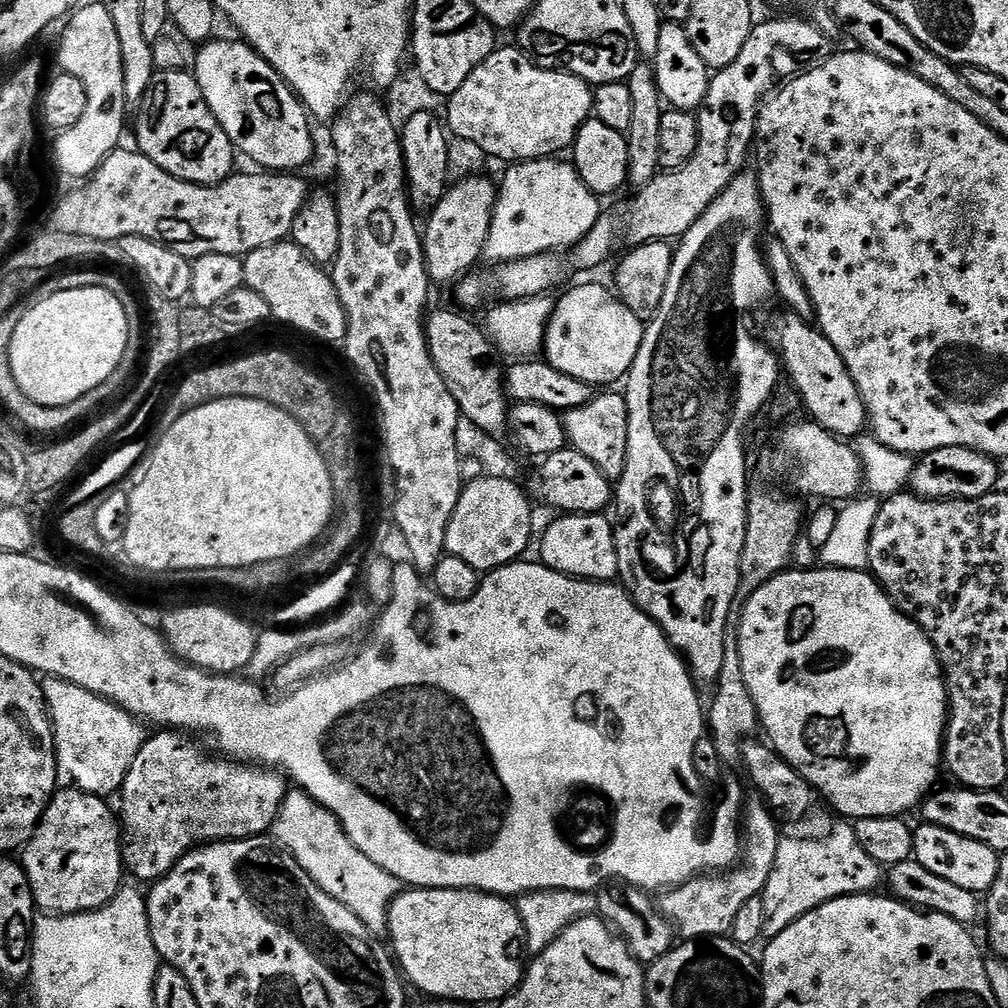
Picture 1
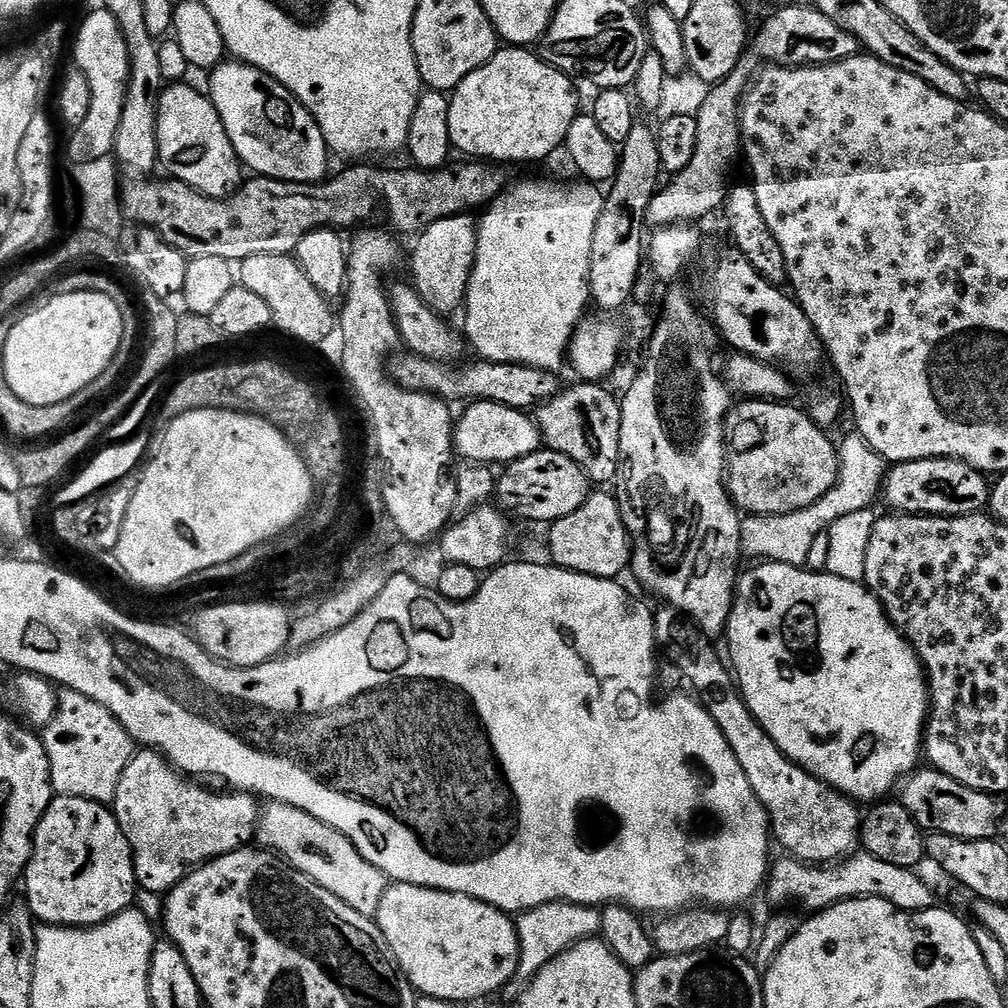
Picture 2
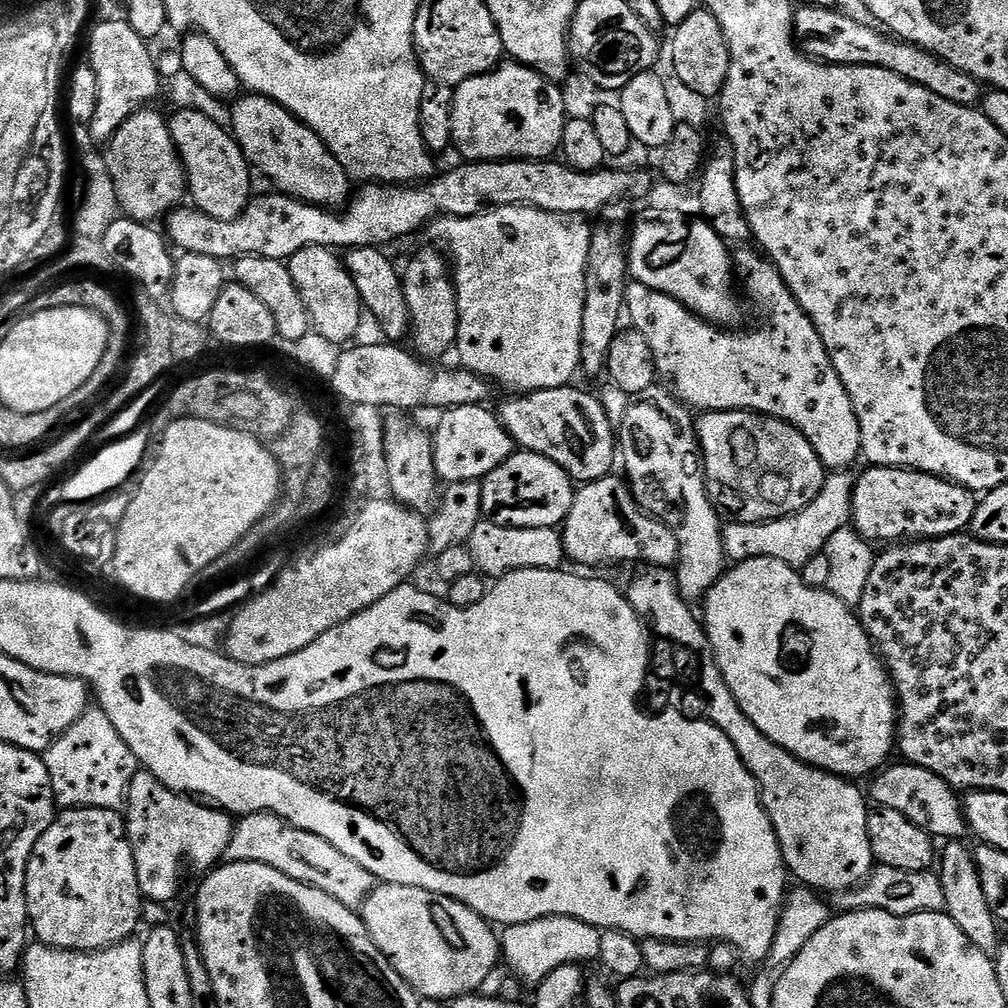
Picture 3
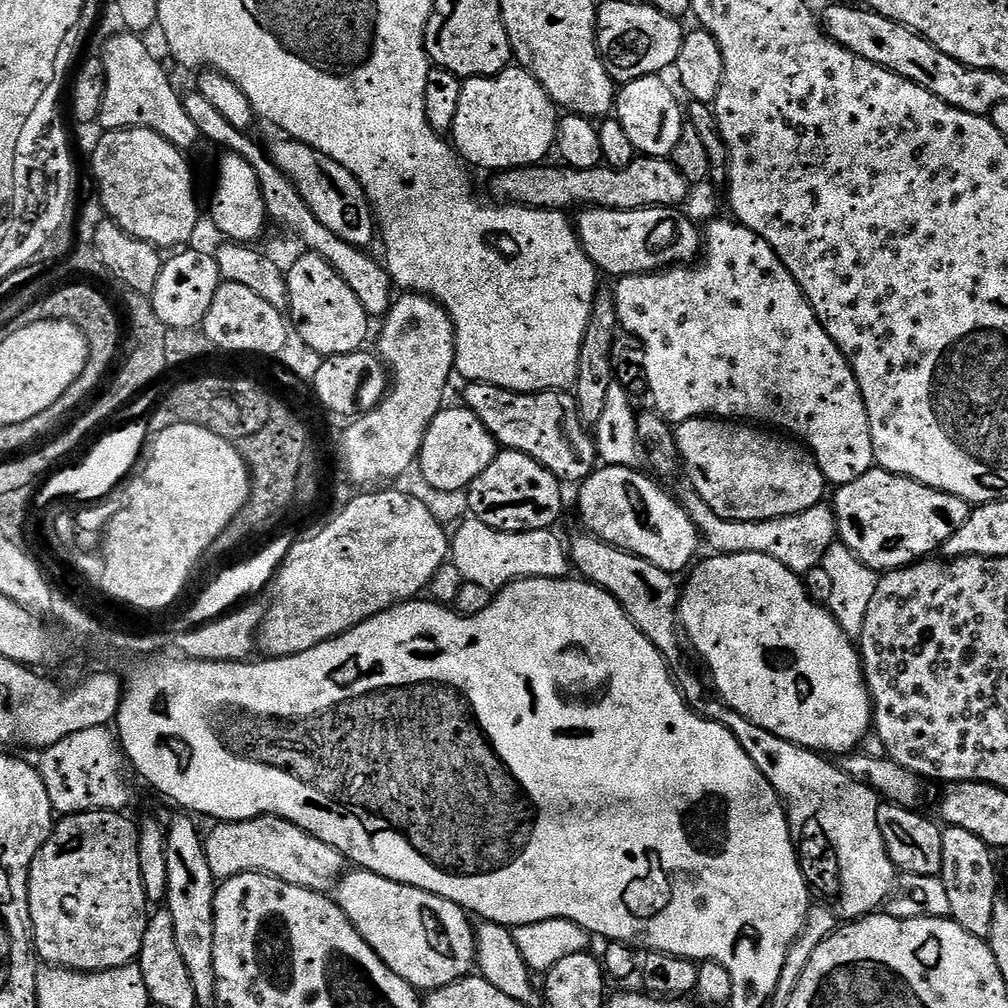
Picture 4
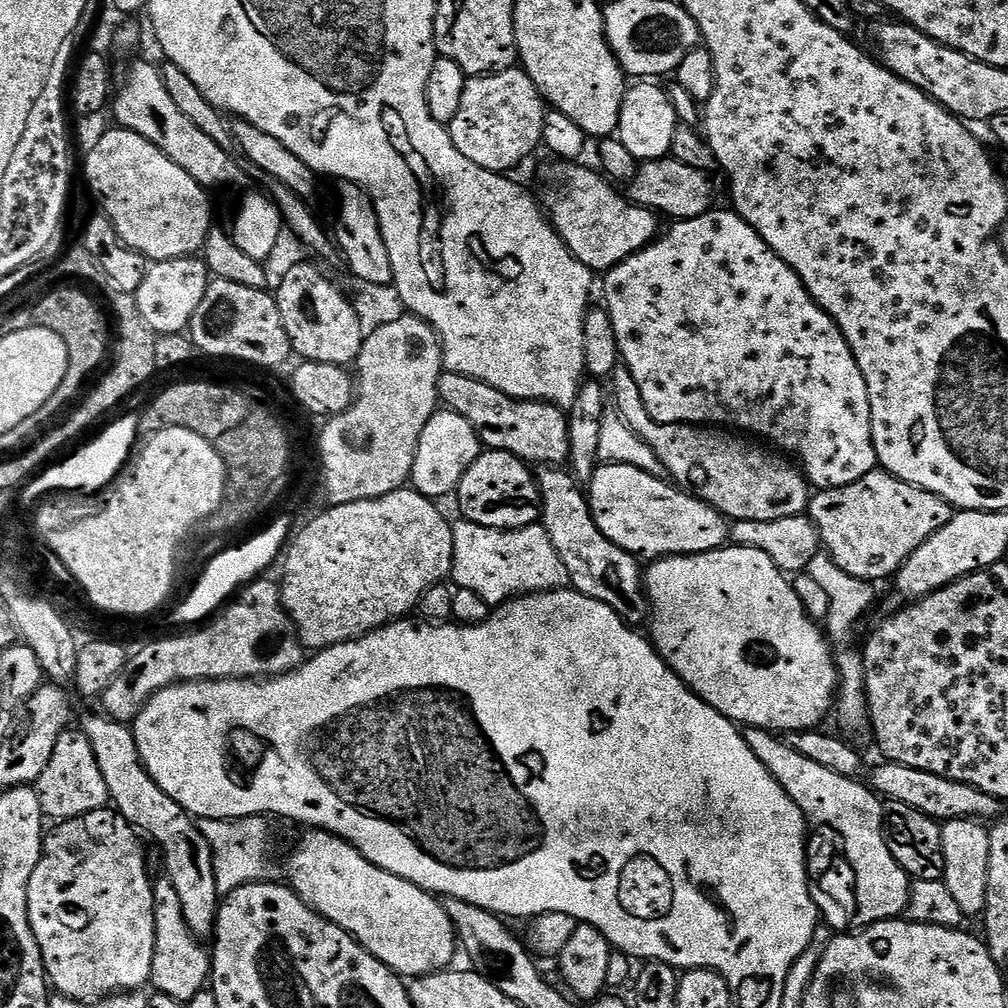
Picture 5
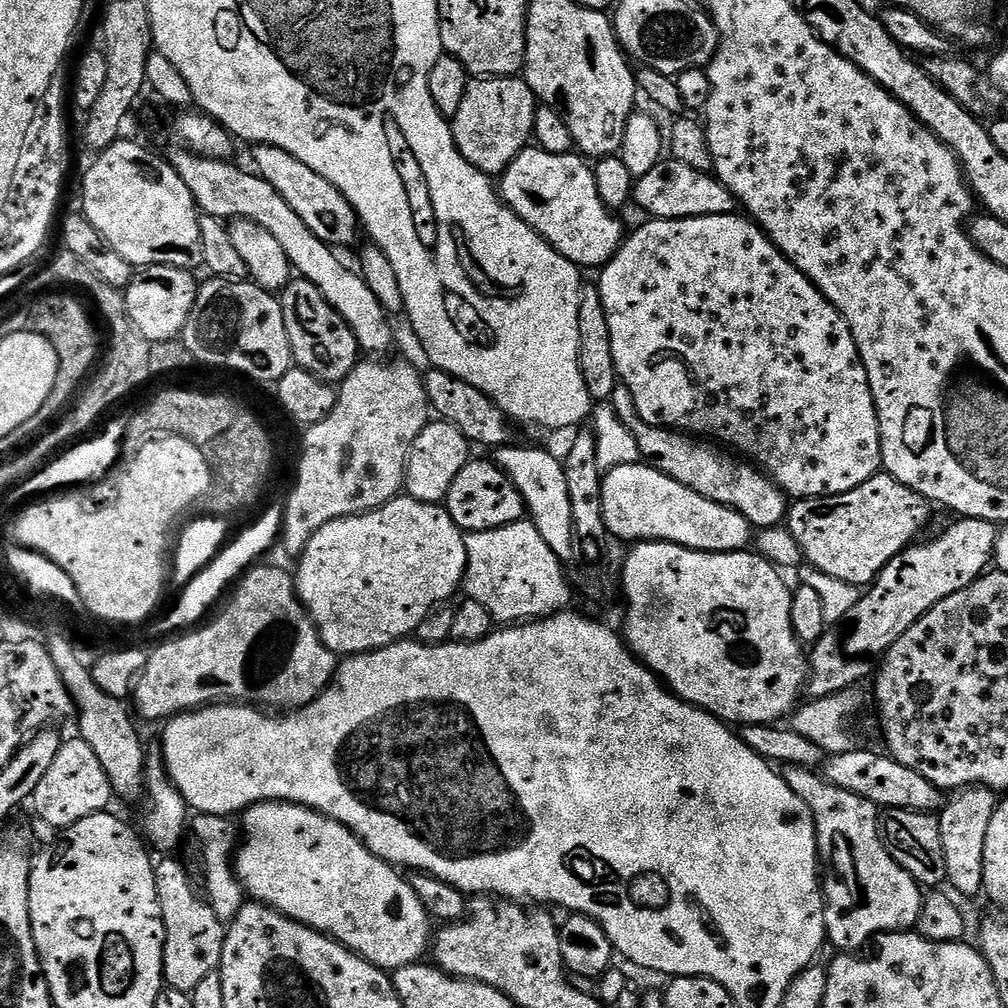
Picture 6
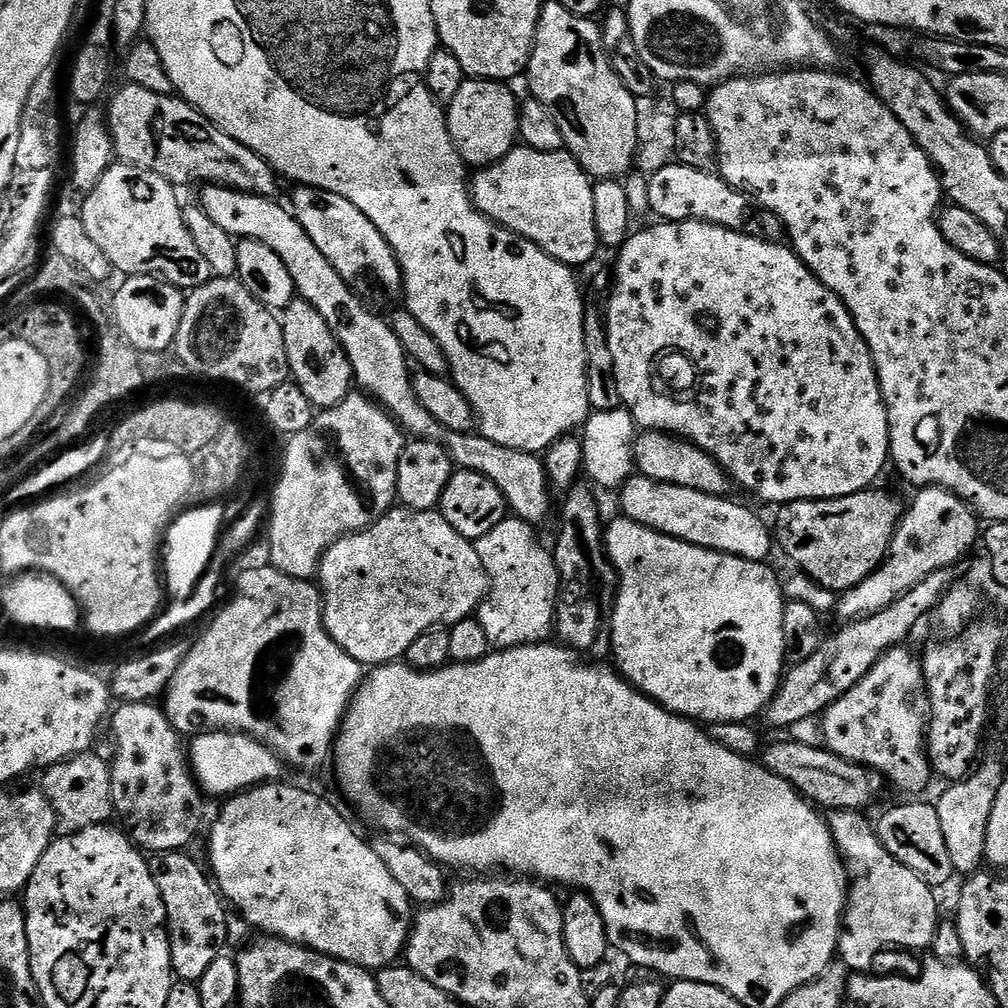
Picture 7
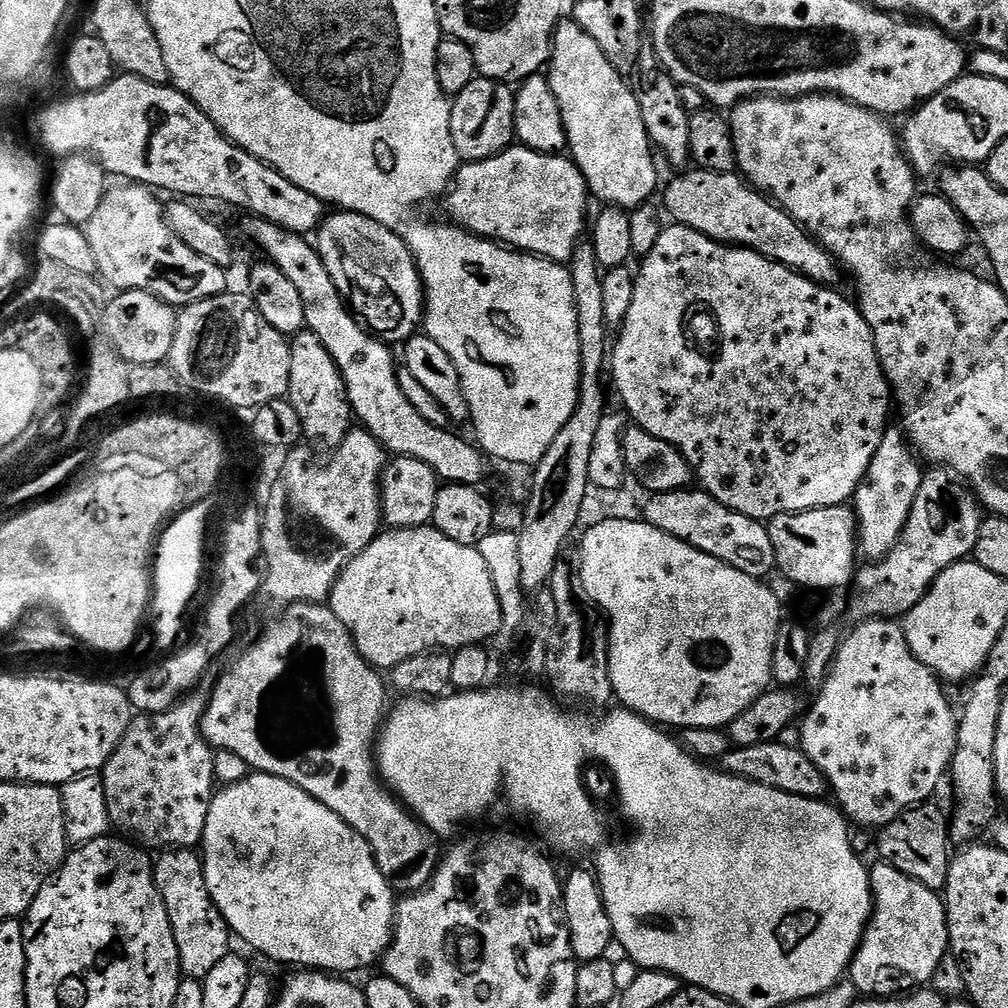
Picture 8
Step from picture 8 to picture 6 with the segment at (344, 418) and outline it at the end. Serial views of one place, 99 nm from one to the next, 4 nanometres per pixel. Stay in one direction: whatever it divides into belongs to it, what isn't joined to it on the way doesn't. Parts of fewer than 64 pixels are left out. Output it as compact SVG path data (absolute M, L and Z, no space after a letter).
M289 280L278 299L282 306L282 318L286 318L286 334L290 338L290 350L295 367L306 370L319 380L333 386L339 385L350 374L361 355L360 344L344 318L322 298L318 286L309 280Z

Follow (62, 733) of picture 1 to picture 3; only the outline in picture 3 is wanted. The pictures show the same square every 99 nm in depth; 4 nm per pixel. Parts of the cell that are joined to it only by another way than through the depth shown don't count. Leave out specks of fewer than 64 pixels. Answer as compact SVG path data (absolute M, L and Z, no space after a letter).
M89 707L87 712L66 730L43 753L44 765L50 774L56 803L61 809L125 807L130 784L138 771L135 754L122 742L122 734L114 730L114 722L99 707Z

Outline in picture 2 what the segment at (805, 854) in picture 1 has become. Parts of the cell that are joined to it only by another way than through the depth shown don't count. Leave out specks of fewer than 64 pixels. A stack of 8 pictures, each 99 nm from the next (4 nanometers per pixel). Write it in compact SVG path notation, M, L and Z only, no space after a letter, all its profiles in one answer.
M863 850L831 866L809 866L791 858L783 859L771 865L766 877L766 893L772 904L793 904L805 908L805 913L815 914L844 900L862 898L882 898L903 912L921 912L937 903L931 886L919 876L919 871L890 866L890 862L882 862L882 858L874 858Z

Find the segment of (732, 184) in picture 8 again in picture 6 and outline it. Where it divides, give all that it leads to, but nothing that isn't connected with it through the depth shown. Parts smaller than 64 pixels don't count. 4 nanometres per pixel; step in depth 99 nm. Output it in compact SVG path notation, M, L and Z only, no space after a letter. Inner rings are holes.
M668 158L650 170L638 188L638 200L657 220L685 220L695 216L726 216L737 207L738 201L732 191L717 180L715 175L699 172L682 162ZM640 185L641 188L640 188Z

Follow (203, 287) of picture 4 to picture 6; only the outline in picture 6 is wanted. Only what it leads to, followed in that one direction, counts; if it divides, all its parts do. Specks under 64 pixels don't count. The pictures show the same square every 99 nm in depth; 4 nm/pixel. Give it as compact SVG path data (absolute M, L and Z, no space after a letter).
M154 266L133 275L130 286L123 289L126 314L136 331L142 338L146 338L149 344L175 340L183 333L194 310L198 291L198 280L192 276L195 275L186 268Z

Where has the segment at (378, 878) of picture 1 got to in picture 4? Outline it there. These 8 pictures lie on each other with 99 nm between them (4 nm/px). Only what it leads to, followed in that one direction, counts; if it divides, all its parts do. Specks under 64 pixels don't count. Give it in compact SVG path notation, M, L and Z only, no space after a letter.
M281 816L216 822L211 827L204 836L204 853L206 862L210 862L210 874L214 874L217 882L247 872L269 872L291 884L327 893L335 889L341 879L340 867L346 864L344 857Z

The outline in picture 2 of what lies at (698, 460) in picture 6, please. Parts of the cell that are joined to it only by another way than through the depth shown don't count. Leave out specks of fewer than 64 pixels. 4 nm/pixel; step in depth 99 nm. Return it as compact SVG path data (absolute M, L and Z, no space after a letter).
M744 398L739 402L733 403L732 409L728 411L728 417L724 420L724 466L726 469L728 497L730 497L732 503L736 505L741 513L749 516L777 516L778 514L790 514L794 510L802 510L806 506L818 502L818 498L822 498L822 494L826 494L826 490L830 490L830 486L834 486L834 482L840 473L838 448L835 443L831 444L831 442L828 441L828 436L829 433L825 431L825 429L818 427L805 409L803 412L802 409L795 408L792 402Z

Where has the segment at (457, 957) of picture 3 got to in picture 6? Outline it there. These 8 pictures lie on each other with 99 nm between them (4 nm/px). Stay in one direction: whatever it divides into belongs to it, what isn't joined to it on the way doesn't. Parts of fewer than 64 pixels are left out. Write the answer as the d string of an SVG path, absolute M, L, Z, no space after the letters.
M266 800L263 804L253 804L251 808L243 813L244 828L242 824L242 839L239 841L234 867L236 877L240 879L240 887L245 893L248 892L253 901L257 904L264 904L268 908L272 908L275 912L280 912L283 916L288 916L291 920L297 920L299 924L305 924L308 928L312 928L315 932L321 932L323 936L329 936L332 940L337 940L339 944L356 955L361 956L364 960L369 960L376 968L385 970L395 970L397 968L405 968L407 964L415 964L421 959L420 956L429 951L430 937L433 935L434 928L430 923L428 911L422 906L422 902L418 902L418 894L414 894L414 890L408 884L407 879L393 865L379 860L365 844L361 844L360 840L346 826L342 826L338 821L332 820L328 816L324 816L320 812L315 812L312 808L307 808L301 804L285 804L283 800Z

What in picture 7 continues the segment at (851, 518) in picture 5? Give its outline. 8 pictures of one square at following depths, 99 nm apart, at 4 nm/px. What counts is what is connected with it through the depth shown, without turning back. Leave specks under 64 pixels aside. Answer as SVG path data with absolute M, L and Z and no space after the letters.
M880 486L864 489L858 494L850 494L846 498L833 500L799 500L783 505L776 516L774 524L774 540L780 548L804 571L807 579L831 588L833 593L839 594L858 586L871 572L880 567L888 547L894 538L896 528L900 525L900 518L904 514L905 505L900 504L896 496L883 492Z

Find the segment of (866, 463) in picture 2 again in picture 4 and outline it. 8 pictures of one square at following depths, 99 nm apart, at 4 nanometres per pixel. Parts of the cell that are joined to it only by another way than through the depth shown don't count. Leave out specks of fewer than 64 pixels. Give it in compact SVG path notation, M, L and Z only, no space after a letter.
M687 482L681 484L681 488L675 489L674 492L676 501L684 507L686 514L690 514L690 522L694 522L694 526L700 531L703 543L707 547L709 544L713 553L721 556L766 554L782 562L782 566L786 566L792 572L803 574L821 567L826 550L830 550L830 546L837 543L836 514L827 503L821 502L810 506L810 510L782 518L742 522L741 520L727 520L714 514L714 510L710 510L710 506L702 502L702 498L693 490L691 484Z

